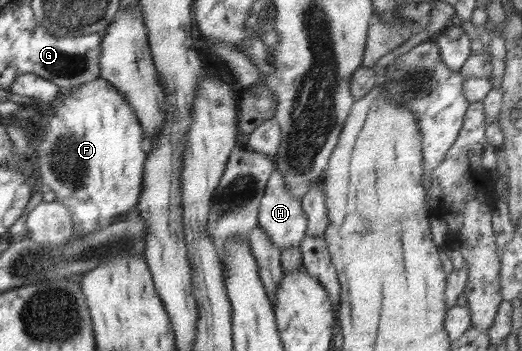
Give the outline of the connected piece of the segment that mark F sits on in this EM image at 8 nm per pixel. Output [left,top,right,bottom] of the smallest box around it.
[38,77,147,237]

